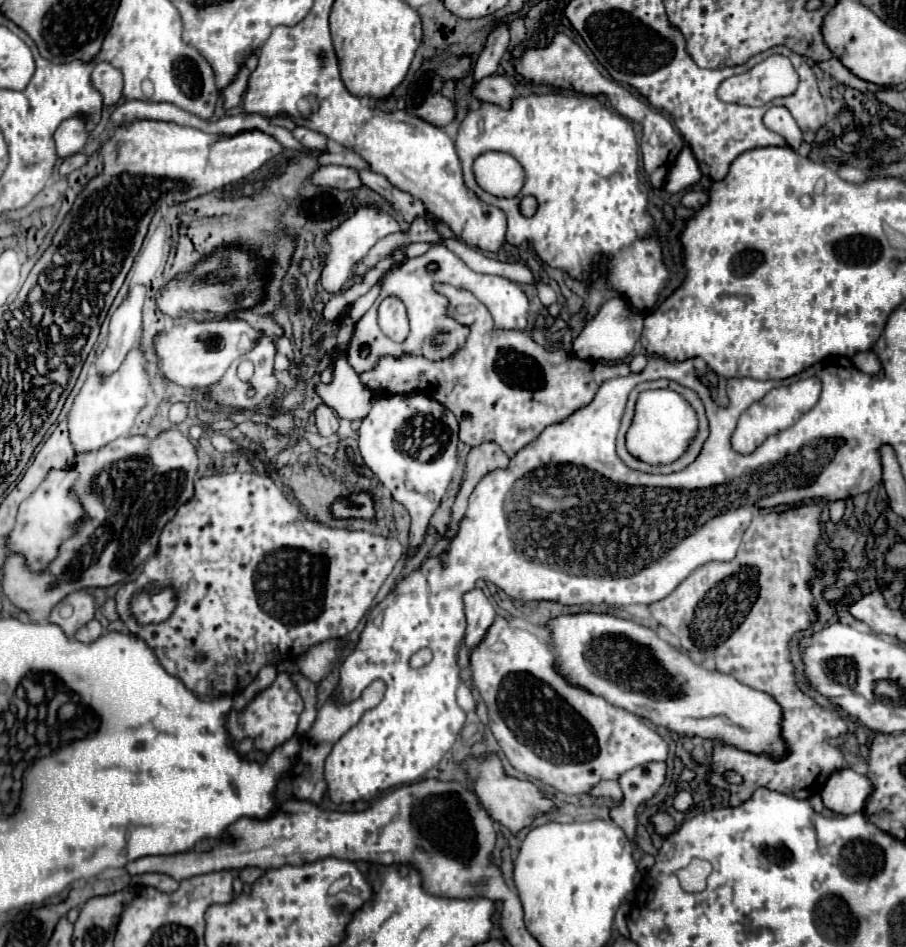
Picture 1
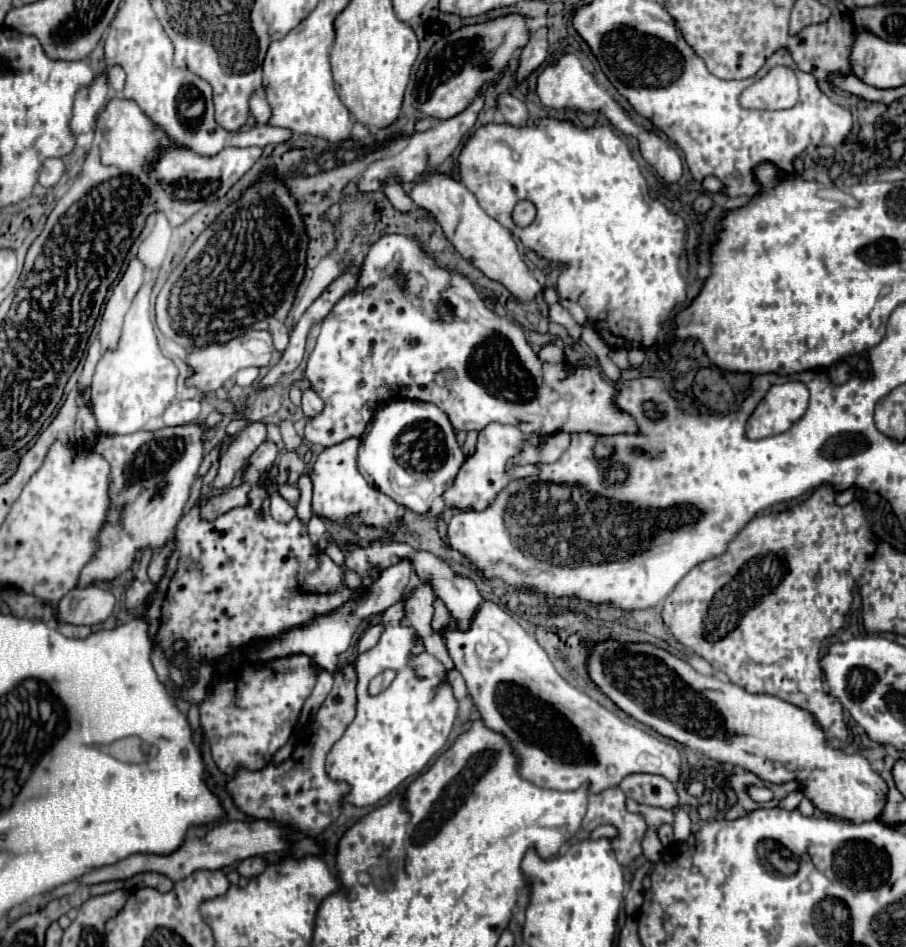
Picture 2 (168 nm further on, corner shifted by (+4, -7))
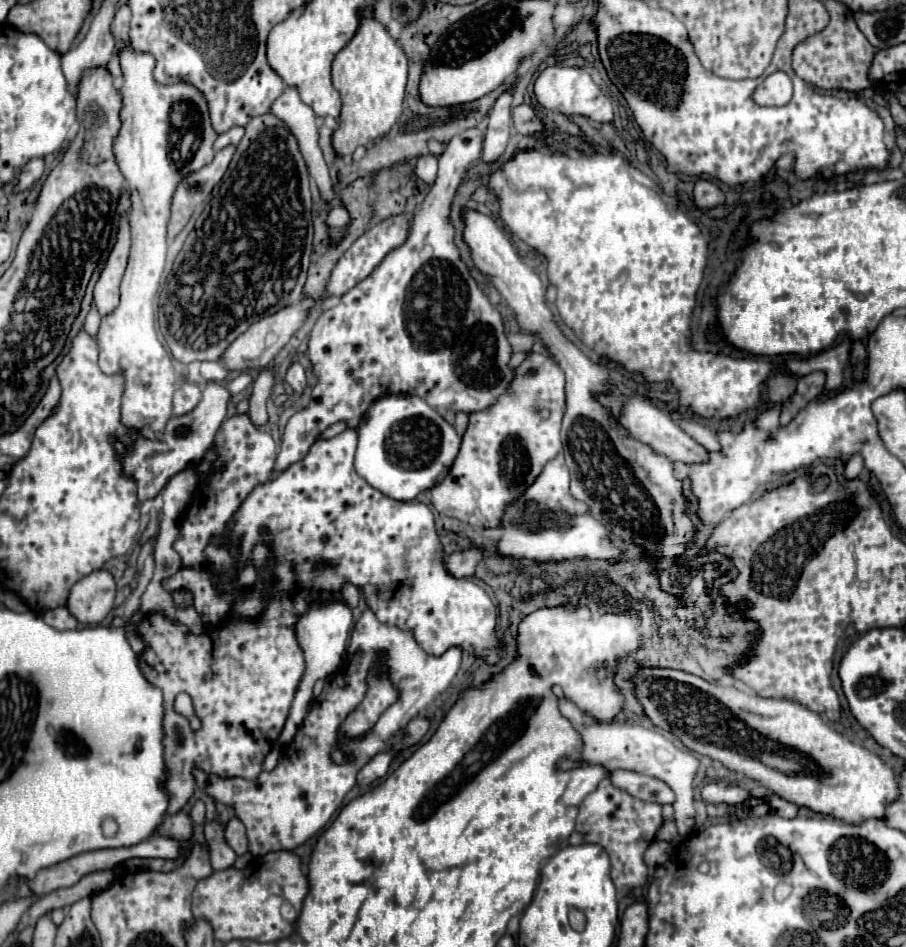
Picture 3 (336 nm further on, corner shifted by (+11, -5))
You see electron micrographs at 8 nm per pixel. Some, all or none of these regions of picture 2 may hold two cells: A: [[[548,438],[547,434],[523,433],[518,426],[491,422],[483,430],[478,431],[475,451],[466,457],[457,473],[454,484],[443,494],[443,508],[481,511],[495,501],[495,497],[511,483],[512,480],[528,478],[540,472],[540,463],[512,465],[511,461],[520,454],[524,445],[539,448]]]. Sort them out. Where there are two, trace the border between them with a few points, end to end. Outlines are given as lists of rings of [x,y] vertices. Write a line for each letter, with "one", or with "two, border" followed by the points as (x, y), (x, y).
A: one

